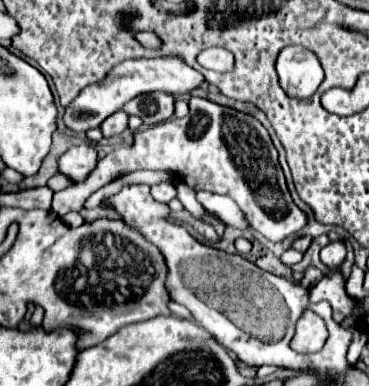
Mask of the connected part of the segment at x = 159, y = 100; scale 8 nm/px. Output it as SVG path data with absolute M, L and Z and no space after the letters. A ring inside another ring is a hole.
M144 93L126 103L124 111L142 117L144 125L156 125L174 115L174 97L168 93Z

